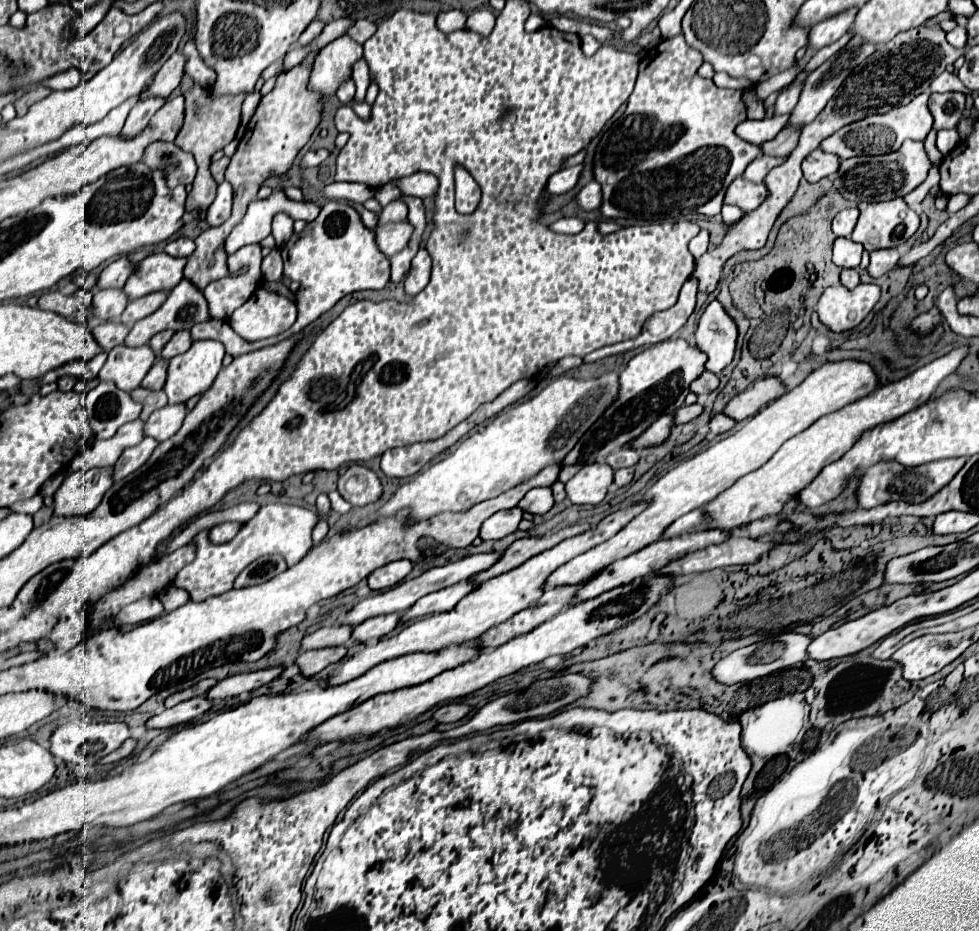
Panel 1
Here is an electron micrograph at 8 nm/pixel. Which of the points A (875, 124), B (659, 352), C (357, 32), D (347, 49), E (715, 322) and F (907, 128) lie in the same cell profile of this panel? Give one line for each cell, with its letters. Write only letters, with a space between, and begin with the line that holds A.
A F
B
C
D
E

